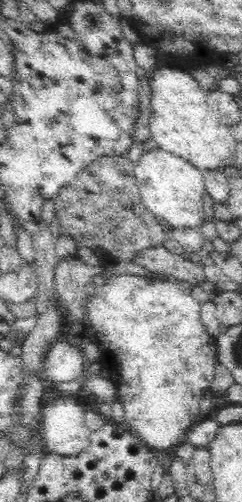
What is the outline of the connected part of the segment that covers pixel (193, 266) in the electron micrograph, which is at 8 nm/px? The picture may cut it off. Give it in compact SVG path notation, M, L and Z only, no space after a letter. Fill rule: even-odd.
M164 246L160 248L146 248L138 252L133 263L147 268L160 275L173 276L179 280L186 280L192 286L203 286L205 282L202 267L188 259L185 255L171 253Z

